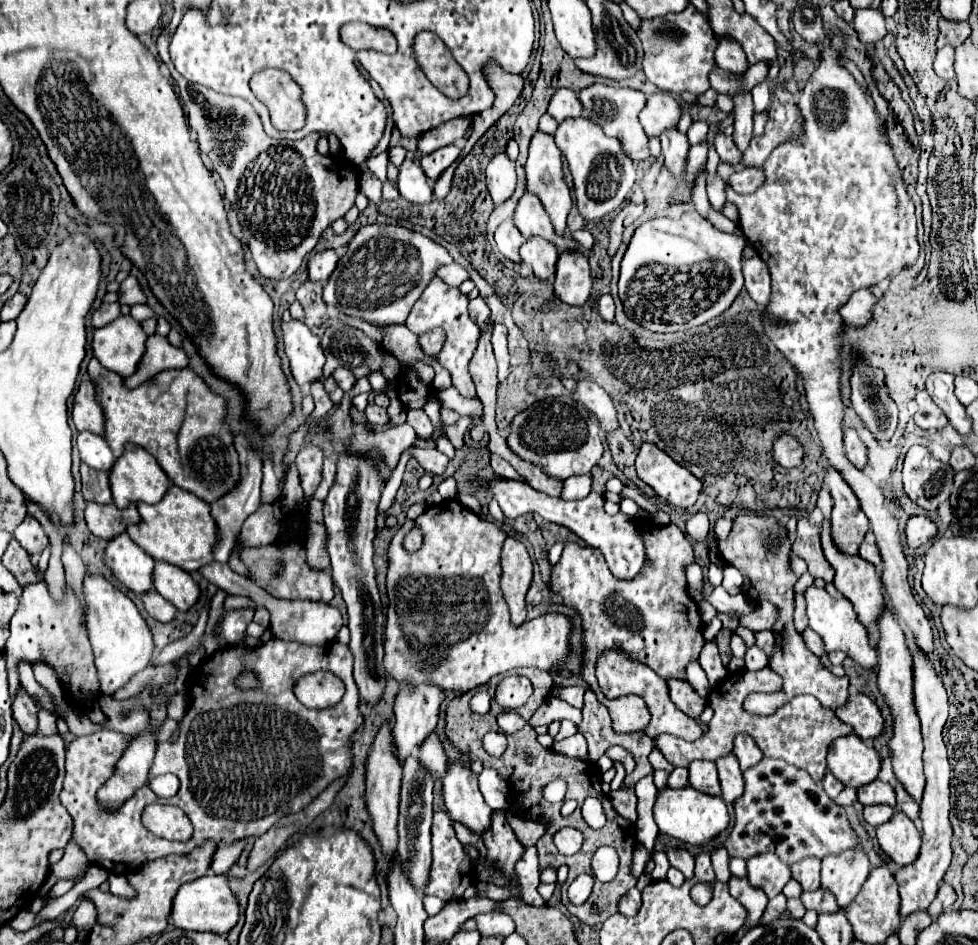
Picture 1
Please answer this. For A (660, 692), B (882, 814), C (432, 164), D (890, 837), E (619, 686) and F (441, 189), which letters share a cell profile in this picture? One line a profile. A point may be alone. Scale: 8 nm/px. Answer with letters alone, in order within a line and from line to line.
A E
B
C
D
F

